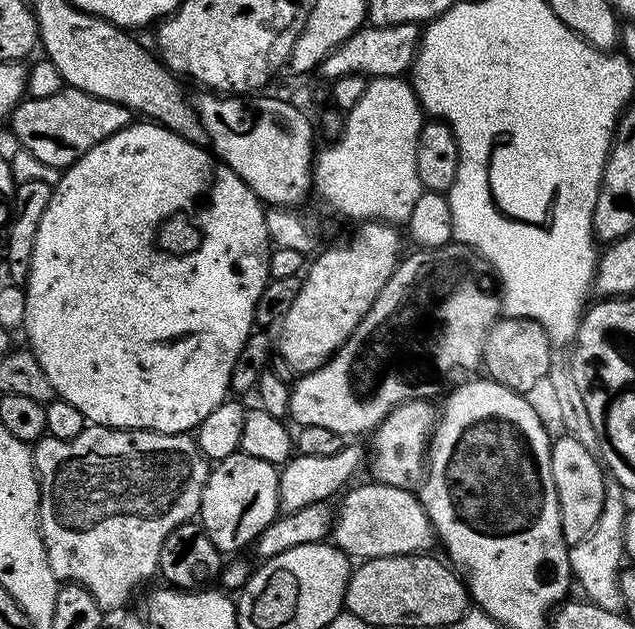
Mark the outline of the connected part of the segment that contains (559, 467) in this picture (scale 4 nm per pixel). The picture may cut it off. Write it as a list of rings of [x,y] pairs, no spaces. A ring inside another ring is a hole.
[[[564,433],[558,434],[551,443],[551,477],[555,477],[555,493],[559,497],[559,525],[563,525],[563,537],[566,543],[582,543],[595,529],[595,521],[599,521],[599,513],[603,513],[605,500],[606,472],[599,462],[598,456],[587,449],[587,445],[579,445],[575,437]]]

